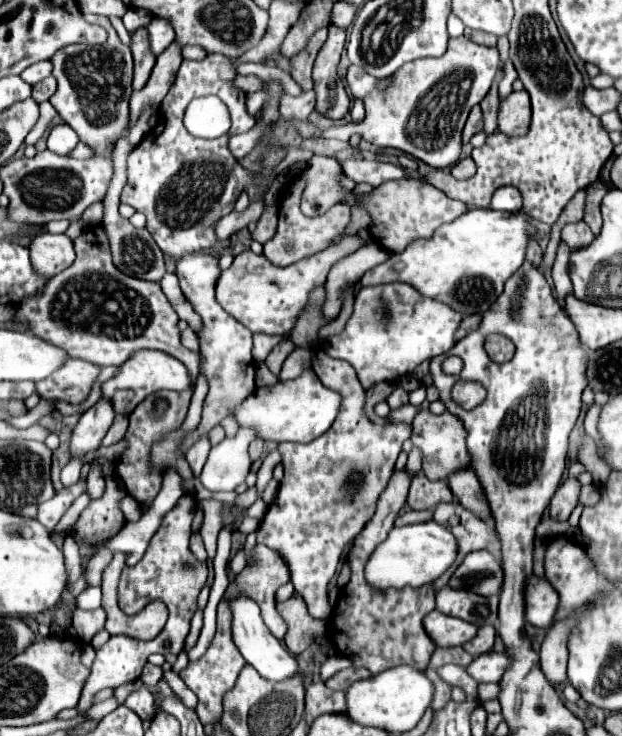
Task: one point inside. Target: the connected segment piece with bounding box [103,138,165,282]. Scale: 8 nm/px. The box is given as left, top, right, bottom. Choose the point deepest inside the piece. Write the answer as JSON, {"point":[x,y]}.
{"point":[134,251]}

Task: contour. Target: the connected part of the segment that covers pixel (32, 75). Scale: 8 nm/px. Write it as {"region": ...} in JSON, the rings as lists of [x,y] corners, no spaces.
{"region":[[[43,60],[43,62],[33,64],[31,68],[27,68],[27,70],[21,74],[21,78],[23,78],[27,84],[35,84],[35,82],[51,76],[51,70],[53,70],[51,60]]]}

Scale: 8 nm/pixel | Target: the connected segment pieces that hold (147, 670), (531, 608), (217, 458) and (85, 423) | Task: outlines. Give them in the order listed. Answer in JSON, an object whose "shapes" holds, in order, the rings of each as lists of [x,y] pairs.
{"shapes":[[[[147,664],[145,668],[143,668],[143,674],[141,674],[141,680],[143,680],[143,684],[149,688],[149,690],[153,690],[153,686],[161,680],[161,676],[163,676],[163,670],[159,668],[159,666],[153,666],[153,664]]],[[[533,574],[525,584],[525,620],[533,626],[549,628],[557,604],[559,596],[555,588],[547,580]]],[[[239,430],[235,438],[225,438],[213,446],[199,476],[201,484],[211,492],[235,491],[245,482],[251,468],[247,452],[251,440],[255,440],[255,432]]],[[[101,398],[95,406],[85,410],[73,430],[73,438],[71,438],[73,456],[81,452],[95,452],[103,436],[107,434],[109,426],[113,424],[113,418],[115,418],[115,410],[107,398]]]]}

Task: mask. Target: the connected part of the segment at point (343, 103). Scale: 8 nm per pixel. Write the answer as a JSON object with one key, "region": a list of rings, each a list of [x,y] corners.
{"region":[[[329,26],[329,38],[319,50],[313,66],[313,90],[317,96],[315,112],[339,120],[349,112],[349,96],[337,76],[337,64],[345,46],[345,30]]]}

